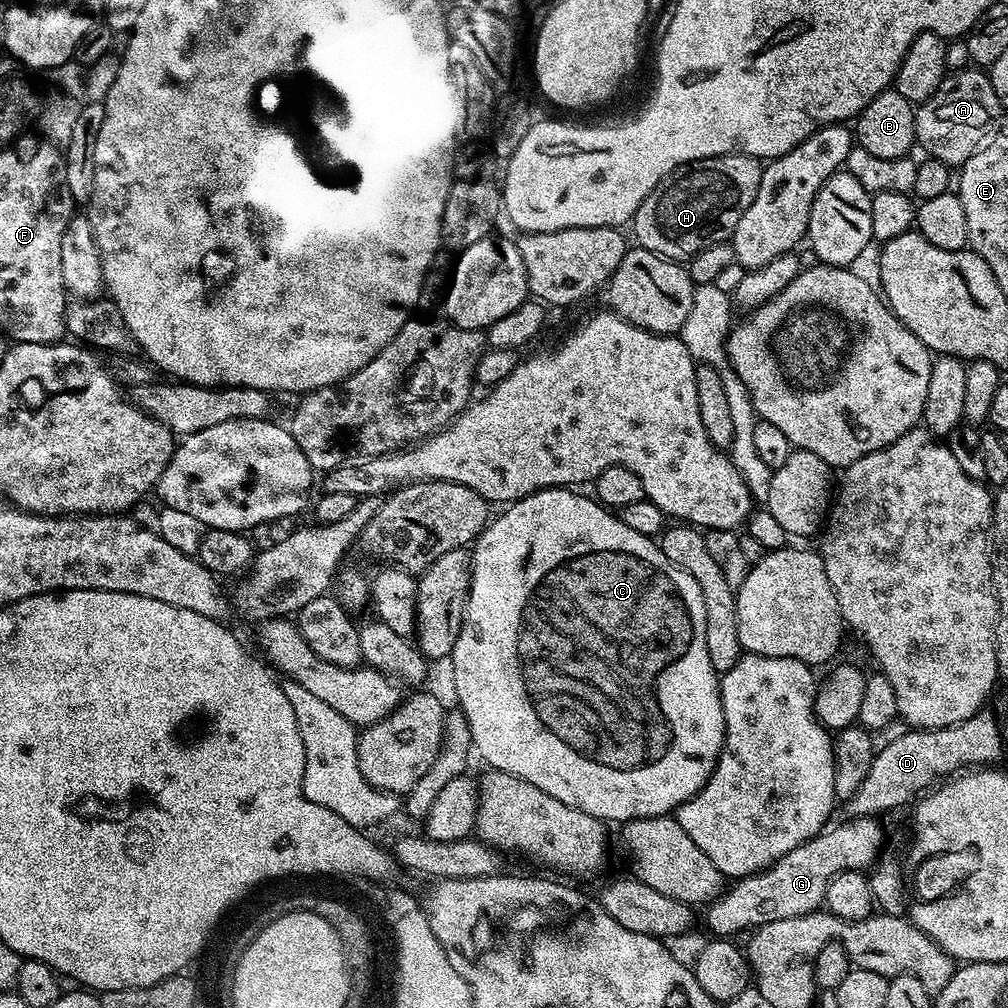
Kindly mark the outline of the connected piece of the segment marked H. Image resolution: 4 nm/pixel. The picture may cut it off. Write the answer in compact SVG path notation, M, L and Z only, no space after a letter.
M733 154L715 156L705 160L695 160L675 168L661 184L638 206L635 216L630 221L630 229L636 235L635 243L639 247L657 252L668 260L687 262L697 256L706 246L714 246L731 241L732 231L738 226L738 218L750 210L758 194L762 164L757 157Z

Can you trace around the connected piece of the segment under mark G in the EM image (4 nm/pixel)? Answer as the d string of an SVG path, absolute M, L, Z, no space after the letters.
M857 816L845 821L845 824L837 828L829 827L814 839L790 850L790 854L775 860L769 868L733 879L707 905L711 935L716 938L736 938L739 932L747 933L762 924L810 914L823 905L826 886L835 876L843 872L871 869L885 847L884 828L879 824L881 821L870 816Z

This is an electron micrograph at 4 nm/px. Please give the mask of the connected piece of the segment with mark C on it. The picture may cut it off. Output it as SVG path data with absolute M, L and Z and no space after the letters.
M568 486L543 488L541 492L535 492L533 496L527 496L507 505L501 511L504 513L497 520L495 517L476 537L474 547L471 549L472 581L468 591L468 605L464 611L464 621L460 627L458 642L450 657L452 684L456 687L456 700L460 703L457 705L470 726L475 755L480 755L488 763L489 769L522 778L526 782L530 782L530 786L538 786L538 790L550 794L550 798L558 798L558 802L582 810L586 814L605 822L611 822L611 820L627 822L666 816L675 813L676 809L681 808L690 798L694 798L694 794L698 794L698 790L702 790L702 786L706 786L706 782L716 765L716 759L720 757L720 751L724 745L724 711L720 697L720 676L714 670L714 666L710 666L710 654L706 654L706 602L702 602L702 590L698 590L698 582L694 582L694 578L690 574L686 574L686 570L674 566L674 562L670 562L670 558L666 558L666 554L662 554L659 543L653 537L638 534L638 530L630 530L630 526L626 526L626 522L622 522L619 515L613 514L605 508L599 500L591 495L588 495L589 497L579 496L576 492L579 491Z

